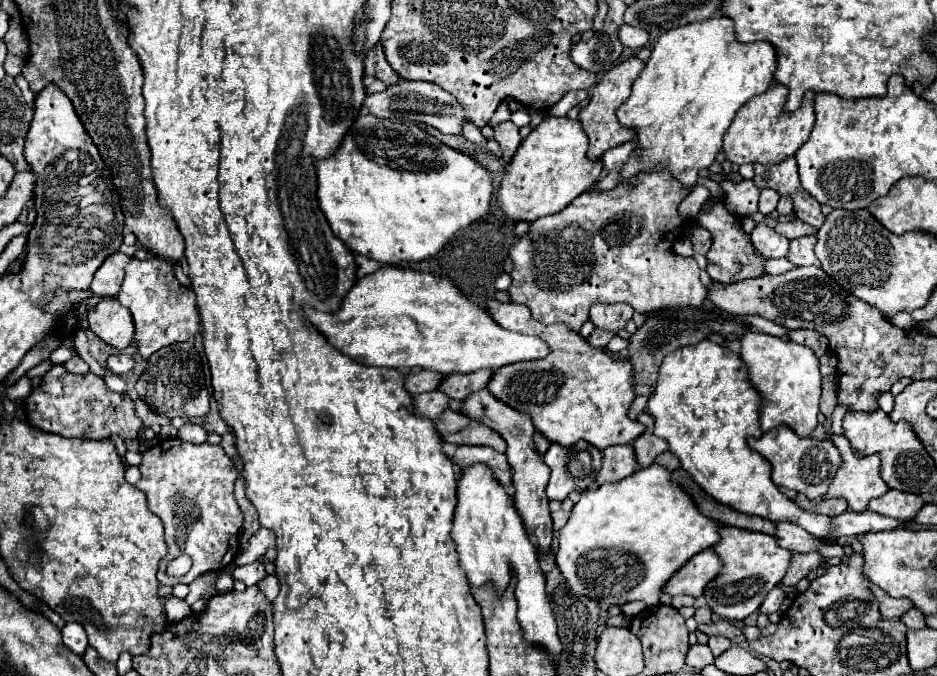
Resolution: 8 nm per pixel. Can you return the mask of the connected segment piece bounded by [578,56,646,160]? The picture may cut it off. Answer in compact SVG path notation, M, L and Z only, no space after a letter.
M630 56L628 60L624 60L622 64L614 66L612 70L608 70L602 80L596 84L596 88L592 90L592 98L590 98L590 104L586 108L582 108L580 112L580 122L582 122L582 128L584 132L588 134L590 138L590 146L588 146L588 156L594 160L594 158L600 158L606 150L618 146L618 144L624 144L628 140L634 138L634 130L632 128L626 128L622 126L618 120L616 120L616 110L620 108L620 104L624 104L630 96L630 88L632 88L632 82L638 78L638 74L644 70L644 62L636 56Z

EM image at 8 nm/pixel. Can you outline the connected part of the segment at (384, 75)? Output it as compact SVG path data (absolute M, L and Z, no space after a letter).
M380 42L376 44L376 54L378 54L378 64L376 64L376 78L380 78L382 82L386 82L388 86L390 86L390 84L396 84L396 82L400 82L400 76L398 76L398 74L392 70L392 66L386 62Z

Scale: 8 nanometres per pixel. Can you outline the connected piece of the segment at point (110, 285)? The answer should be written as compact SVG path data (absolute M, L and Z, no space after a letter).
M116 252L112 256L108 256L108 260L104 260L104 264L98 268L90 290L92 296L118 296L120 286L124 282L124 268L128 266L130 258L122 252Z

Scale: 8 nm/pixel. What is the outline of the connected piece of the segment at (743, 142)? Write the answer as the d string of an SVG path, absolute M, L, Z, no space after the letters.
M772 84L764 94L748 100L736 114L728 132L724 134L724 152L730 162L760 162L778 164L798 152L798 148L808 140L814 128L814 96L816 92L806 92L800 110L786 112L784 104L788 98L788 88L782 84Z

